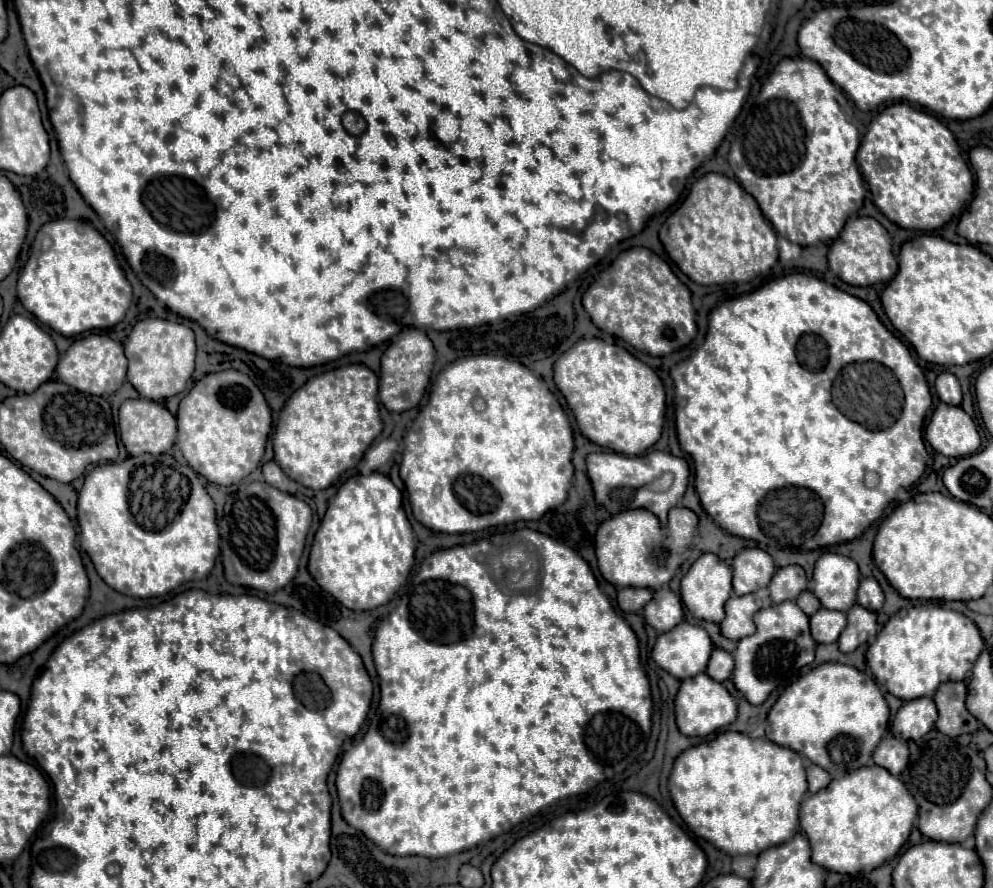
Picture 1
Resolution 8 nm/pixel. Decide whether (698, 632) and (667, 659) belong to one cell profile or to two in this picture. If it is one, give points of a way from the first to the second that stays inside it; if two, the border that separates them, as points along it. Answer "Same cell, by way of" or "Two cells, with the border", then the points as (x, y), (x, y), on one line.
Same cell, by way of (681, 648), (665, 656)

